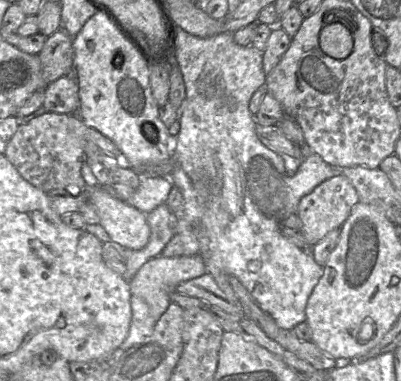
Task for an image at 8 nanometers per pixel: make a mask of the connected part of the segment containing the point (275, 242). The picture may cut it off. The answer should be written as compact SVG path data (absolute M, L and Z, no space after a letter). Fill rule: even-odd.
M170 20L169 32L170 54L173 54L173 62L175 65L179 67L183 75L186 95L178 116L178 121L180 123L180 131L176 136L176 141L173 139L172 136L170 136L168 140L171 142L171 153L174 159L174 169L172 173L167 178L141 177L139 186L134 190L132 196L127 201L125 201L125 203L138 209L146 215L147 223L150 228L150 237L145 247L137 251L128 249L124 250L124 258L126 261L127 271L129 277L132 277L132 279L129 282L131 294L133 296L141 298L147 304L153 319L158 321L170 305L170 293L175 292L174 289L178 284L206 274L204 262L201 256L199 255L199 245L197 239L193 234L193 229L195 227L204 227L209 239L211 257L214 258L217 267L224 270L226 273L236 277L242 284L242 286L258 302L260 307L274 319L274 321L280 328L291 331L298 324L306 322L306 305L313 289L318 284L320 278L323 275L324 267L320 266L315 262L310 251L304 251L298 248L281 234L282 222L290 215L296 214L299 201L303 196L310 193L315 187L317 187L323 181L328 180L329 178L336 175L342 175L340 172L340 168L332 167L331 165L326 163L313 150L303 145L301 146L303 160L299 165L299 168L296 171L296 173L294 173L294 175L289 175L286 171L282 157L277 153L273 152L272 150L268 149L267 147L265 147L258 139L255 131L255 116L253 116L249 111L249 101L255 91L257 91L260 88L265 88L267 74L263 70L263 52L260 52L253 46L244 47L238 45L234 41L233 33L230 32L222 32L209 38L199 38L184 31L182 28L177 27L173 20ZM172 186L177 187L181 191L183 196L182 209L176 212L176 214L174 214L169 209L169 207L165 205L166 199L169 195ZM175 233L176 235L180 236L180 239L183 242L183 256L173 258L164 258L159 256L162 250L168 244L168 242L173 238Z

